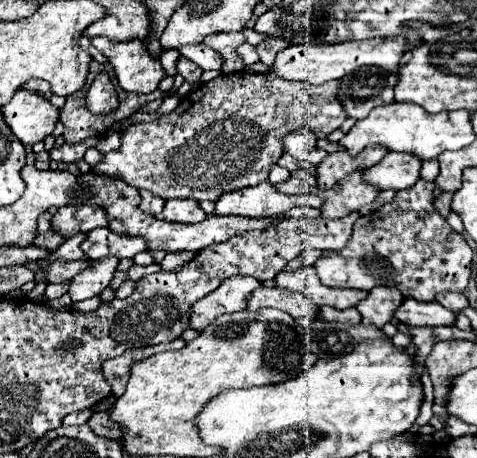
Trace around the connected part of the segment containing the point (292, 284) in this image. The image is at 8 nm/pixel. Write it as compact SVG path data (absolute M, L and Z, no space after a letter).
M304 266L300 270L282 270L276 276L276 282L280 288L300 292L304 294L314 306L332 306L332 308L350 308L356 306L360 300L366 298L366 290L354 290L354 288L326 288L314 266Z

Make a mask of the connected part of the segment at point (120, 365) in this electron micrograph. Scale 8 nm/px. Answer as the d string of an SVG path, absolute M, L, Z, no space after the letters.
M178 338L178 340L172 340L168 344L156 344L156 346L146 346L146 348L132 348L132 350L126 350L118 358L106 360L104 362L104 378L112 386L112 394L114 396L124 394L126 382L128 382L128 372L130 372L132 364L136 364L136 362L140 362L140 360L152 356L152 354L158 354L158 352L164 352L164 350L180 350L184 346L186 346L186 340Z

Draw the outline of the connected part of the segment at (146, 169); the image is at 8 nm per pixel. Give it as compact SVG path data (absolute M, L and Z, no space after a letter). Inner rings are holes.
M242 70L236 74L220 74L218 78L198 86L192 94L184 96L178 108L150 124L134 124L122 134L122 146L118 152L110 152L94 168L98 174L120 174L124 182L150 190L154 196L168 198L194 198L194 200L214 200L224 192L242 190L256 186L268 178L270 166L282 156L282 138L298 130L300 126L310 126L318 138L326 138L330 132L338 130L348 118L344 106L336 98L340 82L326 82L312 86L308 82L290 82L272 72L254 74Z

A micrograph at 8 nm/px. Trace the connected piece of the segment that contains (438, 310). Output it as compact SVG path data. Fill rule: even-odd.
M406 298L396 310L394 318L408 326L454 326L456 314L440 306L438 302L416 302Z

